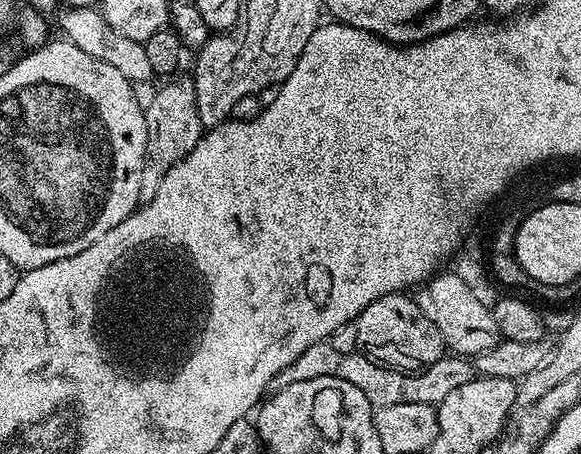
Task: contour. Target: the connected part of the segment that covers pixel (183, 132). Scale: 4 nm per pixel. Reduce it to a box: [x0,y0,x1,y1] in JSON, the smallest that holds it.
[140,83,205,198]

